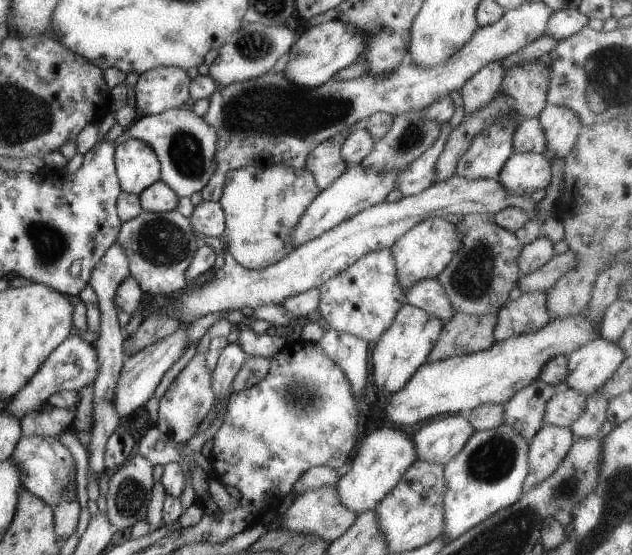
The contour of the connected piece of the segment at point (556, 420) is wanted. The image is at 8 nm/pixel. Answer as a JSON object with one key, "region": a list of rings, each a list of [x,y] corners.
{"region":[[[573,389],[555,394],[545,406],[545,425],[570,427],[587,408],[587,394],[581,394]]]}

